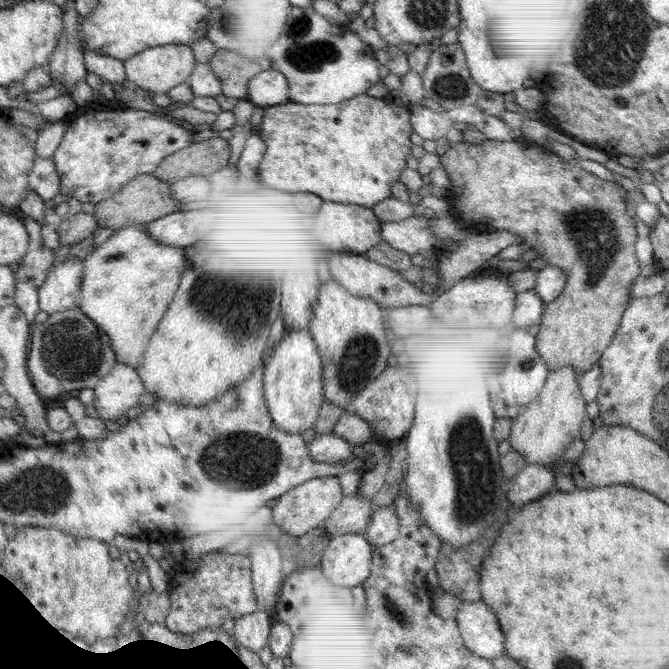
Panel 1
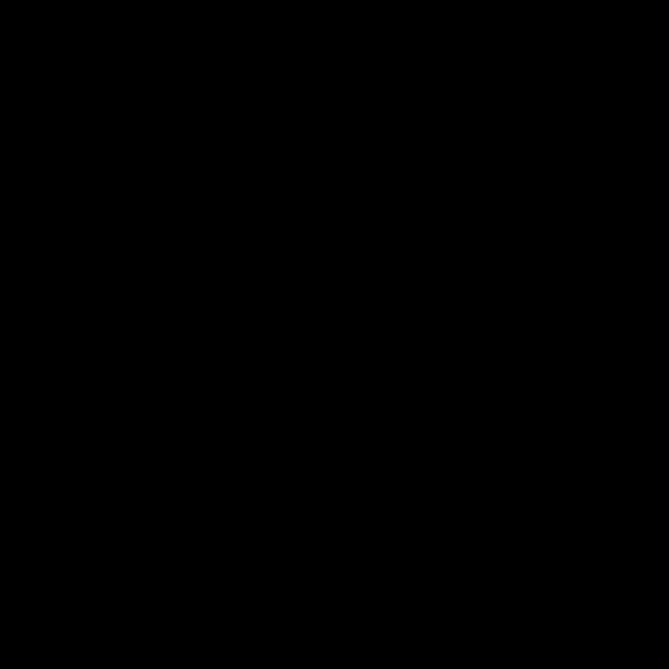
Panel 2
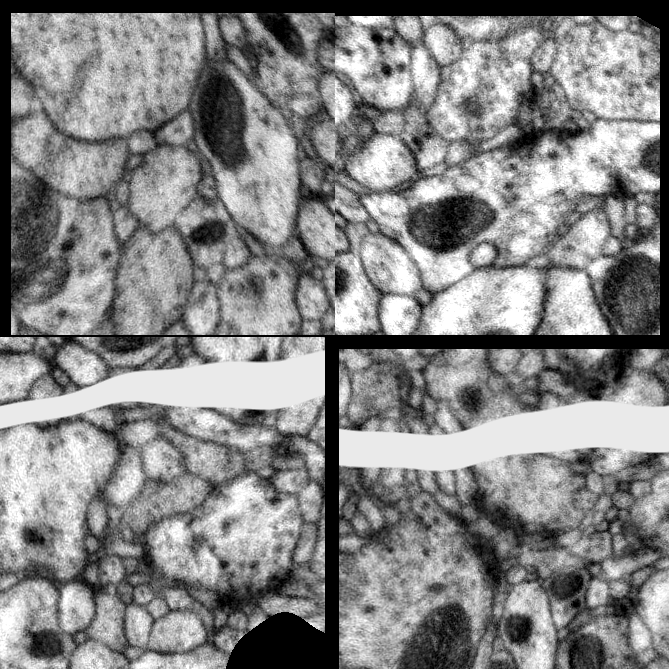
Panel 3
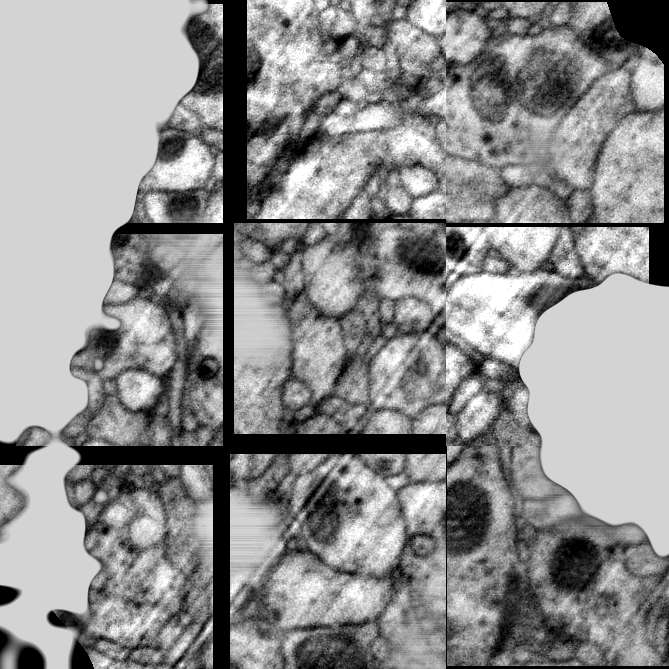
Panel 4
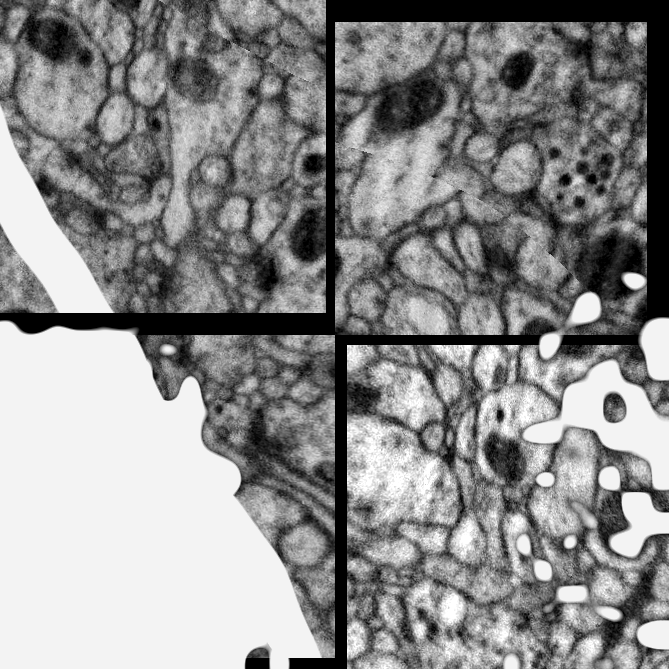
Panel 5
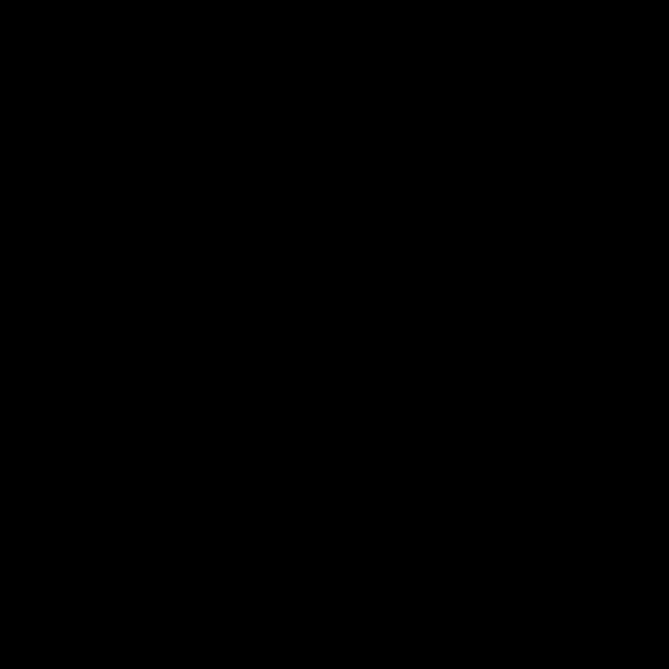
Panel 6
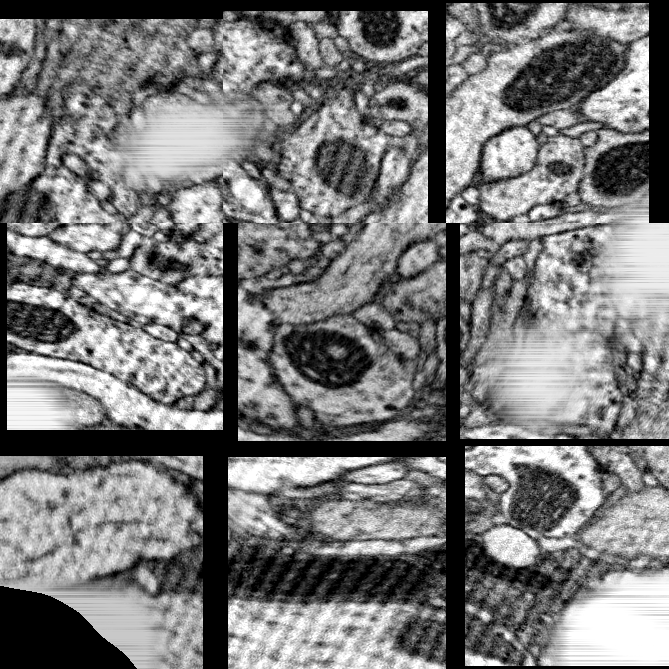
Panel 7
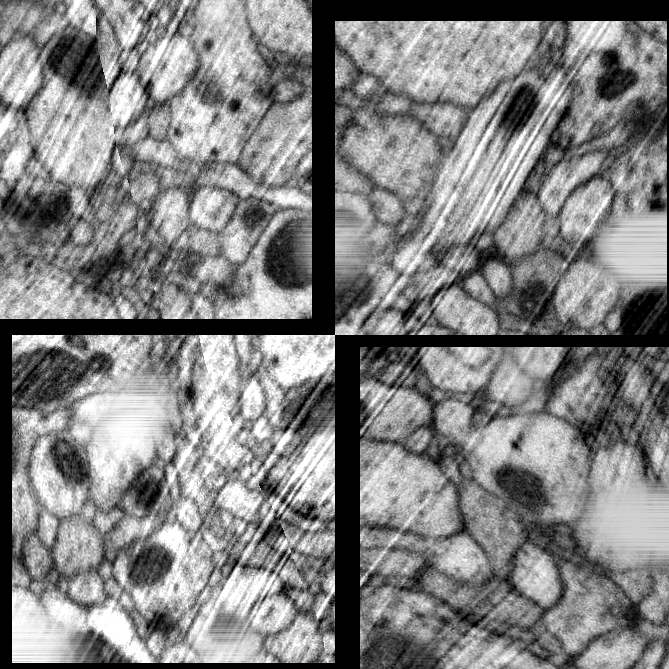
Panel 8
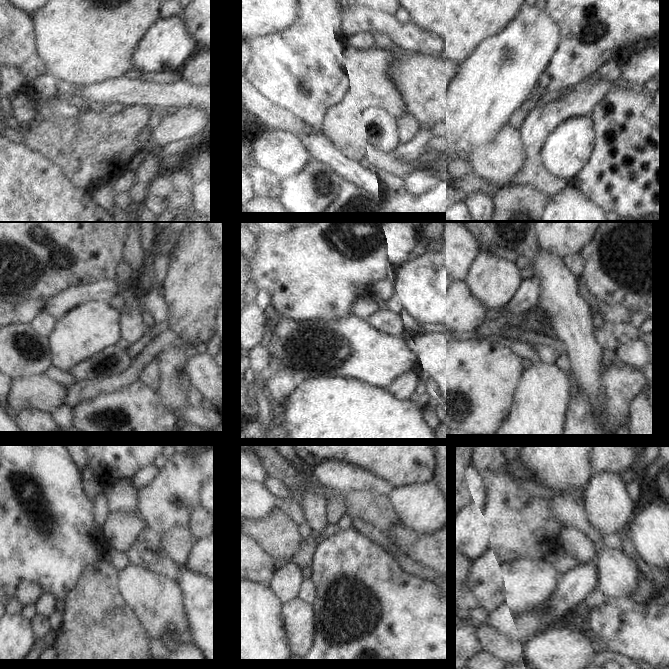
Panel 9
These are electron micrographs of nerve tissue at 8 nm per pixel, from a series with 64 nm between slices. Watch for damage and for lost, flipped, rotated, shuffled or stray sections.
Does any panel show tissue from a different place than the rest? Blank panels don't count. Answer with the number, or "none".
7

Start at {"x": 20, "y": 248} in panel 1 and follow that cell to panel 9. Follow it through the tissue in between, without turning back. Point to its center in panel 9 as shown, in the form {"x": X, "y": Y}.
{"x": 556, "y": 654}

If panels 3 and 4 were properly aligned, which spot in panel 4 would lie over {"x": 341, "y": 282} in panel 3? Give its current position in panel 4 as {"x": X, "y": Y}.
{"x": 423, "y": 375}

